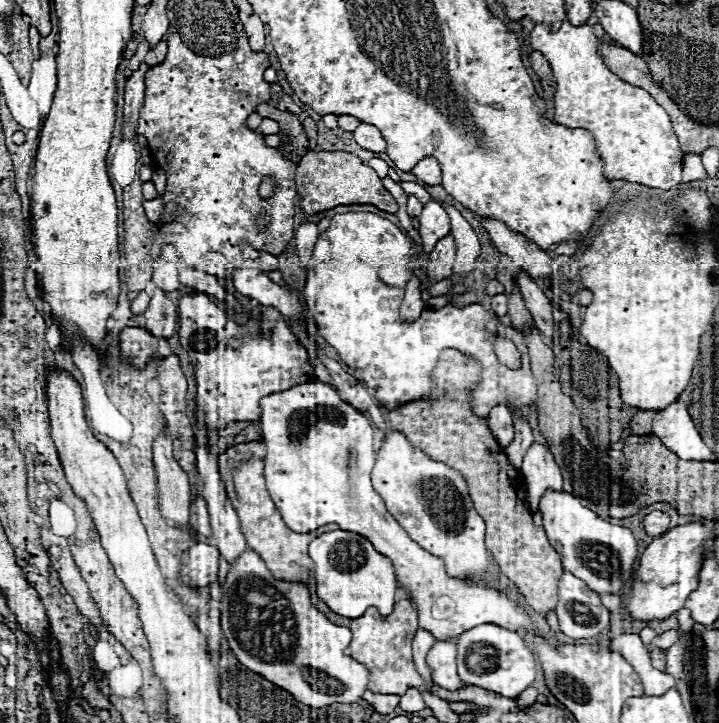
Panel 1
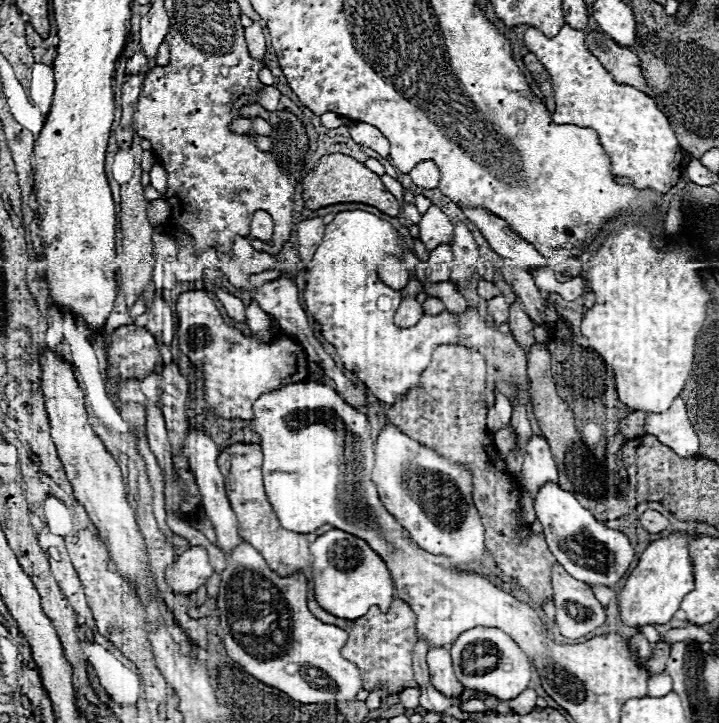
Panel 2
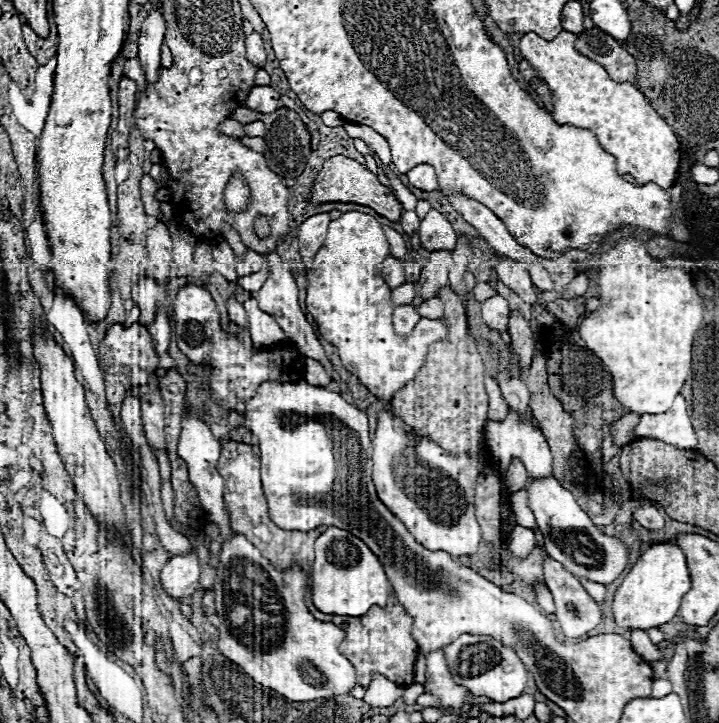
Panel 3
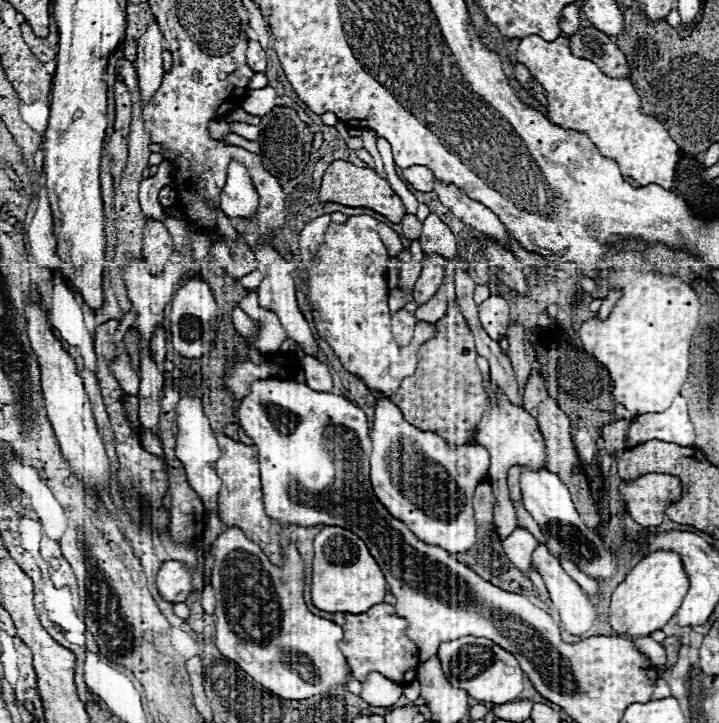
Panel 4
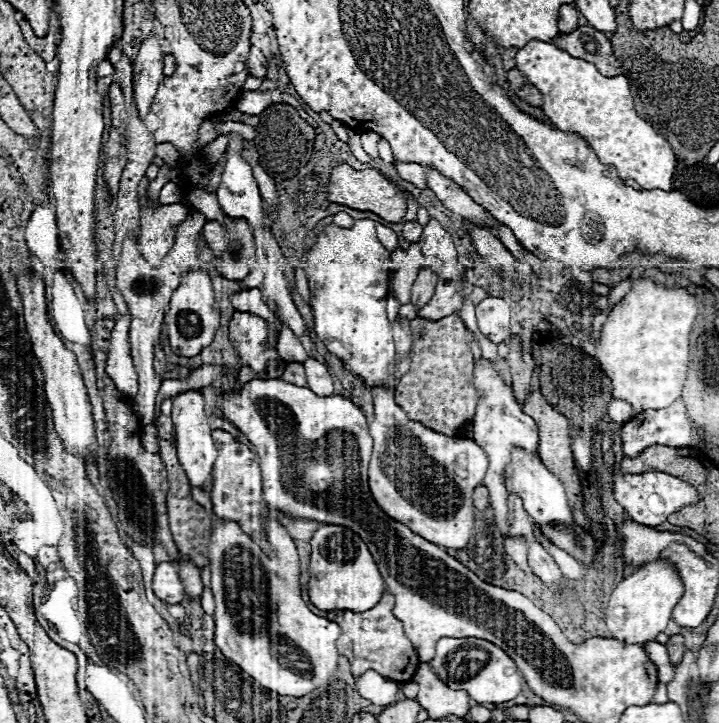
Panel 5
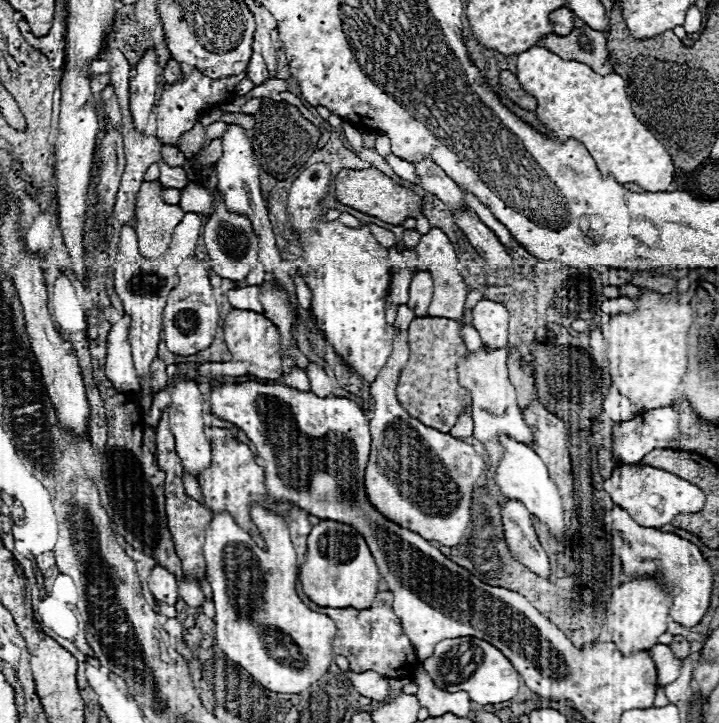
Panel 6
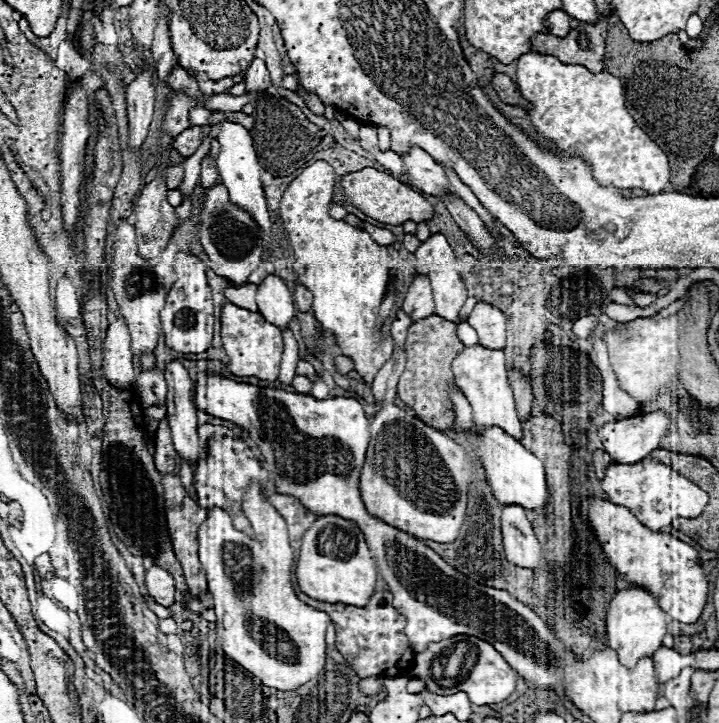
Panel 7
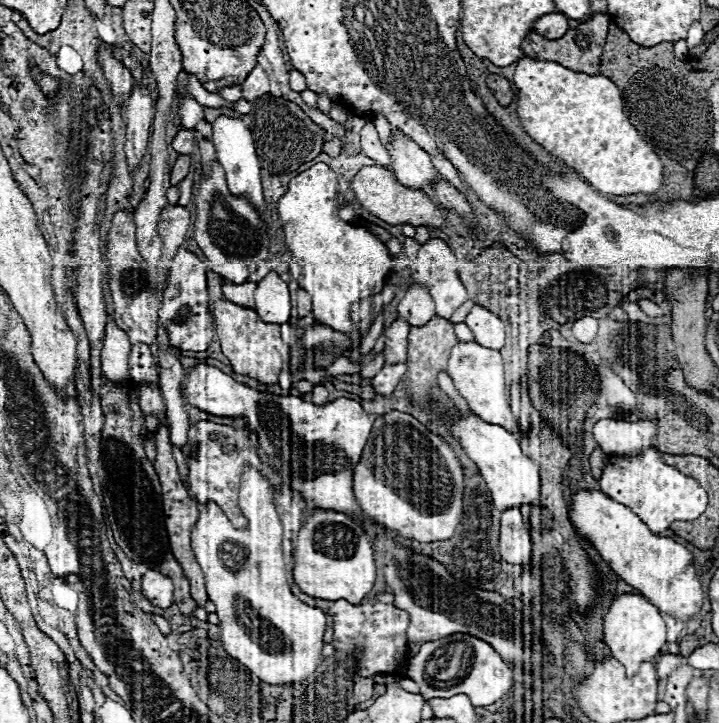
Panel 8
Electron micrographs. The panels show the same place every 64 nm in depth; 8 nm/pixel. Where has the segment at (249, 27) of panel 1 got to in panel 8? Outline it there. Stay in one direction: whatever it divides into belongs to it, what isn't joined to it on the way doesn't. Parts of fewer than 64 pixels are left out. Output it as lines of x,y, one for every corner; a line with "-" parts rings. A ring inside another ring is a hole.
256,64
256,68
248,74
248,78
242,82
242,96
252,102
256,98
260,98
262,94
268,92
268,76
264,72
264,68
260,64

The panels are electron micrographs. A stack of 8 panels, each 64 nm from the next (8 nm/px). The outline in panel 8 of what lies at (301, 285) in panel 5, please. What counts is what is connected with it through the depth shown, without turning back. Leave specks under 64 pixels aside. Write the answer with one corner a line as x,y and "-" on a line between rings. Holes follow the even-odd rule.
298,288
298,314
300,316
308,316
310,314
310,306
312,306
312,300
310,300
308,292

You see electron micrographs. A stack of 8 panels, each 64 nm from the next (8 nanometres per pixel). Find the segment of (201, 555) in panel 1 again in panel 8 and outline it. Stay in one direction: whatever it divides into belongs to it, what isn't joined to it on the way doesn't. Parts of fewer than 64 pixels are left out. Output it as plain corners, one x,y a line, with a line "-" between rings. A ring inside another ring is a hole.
148,570
142,578
142,592
154,606
168,608
172,604
172,590
172,580
156,570

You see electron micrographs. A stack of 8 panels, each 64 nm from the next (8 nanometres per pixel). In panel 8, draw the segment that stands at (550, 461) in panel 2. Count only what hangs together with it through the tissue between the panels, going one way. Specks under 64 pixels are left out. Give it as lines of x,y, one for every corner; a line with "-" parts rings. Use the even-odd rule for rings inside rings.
460,342
452,348
450,360
448,360
448,374
454,380
454,386
458,392
468,400
470,410
488,424
500,424
502,428
508,428
508,432
518,434
518,422
510,408
510,398
504,384
504,364
498,350
484,348
476,342

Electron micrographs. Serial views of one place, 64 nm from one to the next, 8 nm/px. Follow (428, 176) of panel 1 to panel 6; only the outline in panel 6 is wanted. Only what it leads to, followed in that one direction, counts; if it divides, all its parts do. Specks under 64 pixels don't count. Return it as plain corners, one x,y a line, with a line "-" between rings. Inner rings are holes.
390,154
390,156
386,158
386,162
394,168
394,172
396,172
400,178
404,178
404,180
408,180
408,182
412,182
412,184
420,184
420,180
418,180
418,176
416,176
416,168
414,168
412,162
406,162
406,160
402,160
402,158
394,156
394,154

